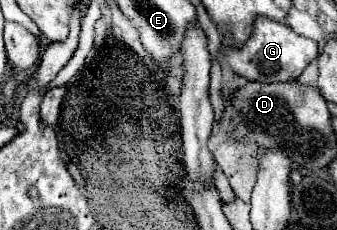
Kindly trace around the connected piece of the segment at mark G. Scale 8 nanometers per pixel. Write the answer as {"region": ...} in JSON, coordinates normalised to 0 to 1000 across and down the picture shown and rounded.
{"region":[[[772,70],[754,96],[748,157],[724,209],[700,217],[682,209],[677,183],[665,183],[659,261],[718,339],[730,348],[766,348],[766,357],[861,357],[878,348],[902,296],[944,243],[944,191],[920,165],[884,157],[861,113],[837,96],[813,96],[801,78]]]}

